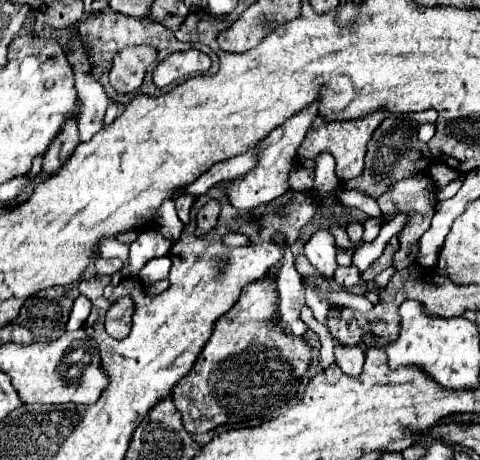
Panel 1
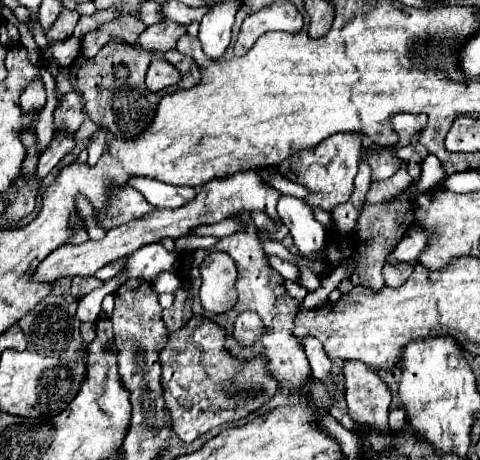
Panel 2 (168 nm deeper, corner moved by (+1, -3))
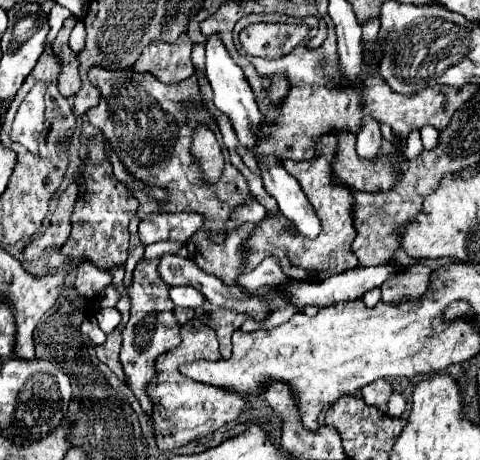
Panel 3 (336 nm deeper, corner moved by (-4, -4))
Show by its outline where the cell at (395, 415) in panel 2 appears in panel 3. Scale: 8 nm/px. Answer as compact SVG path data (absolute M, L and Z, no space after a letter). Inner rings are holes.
M392 393L390 395L390 401L388 401L388 413L392 415L392 417L400 417L402 413L404 413L404 409L406 409L406 399L400 395L400 393Z

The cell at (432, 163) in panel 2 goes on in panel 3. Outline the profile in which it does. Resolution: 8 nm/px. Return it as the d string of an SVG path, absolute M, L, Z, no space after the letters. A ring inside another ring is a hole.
M424 125L420 129L422 133L422 143L426 149L434 149L436 147L436 141L438 141L438 129L434 129L432 125Z

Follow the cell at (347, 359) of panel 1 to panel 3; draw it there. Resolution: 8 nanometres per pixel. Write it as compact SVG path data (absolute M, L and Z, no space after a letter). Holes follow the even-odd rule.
M382 379L382 381L374 381L370 385L366 385L362 389L362 397L368 405L376 405L378 409L386 411L386 405L388 405L388 397L392 395L392 385Z

